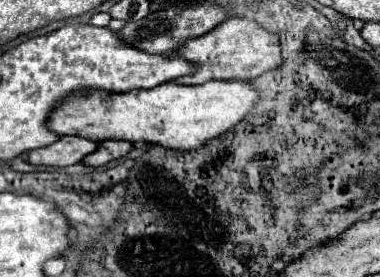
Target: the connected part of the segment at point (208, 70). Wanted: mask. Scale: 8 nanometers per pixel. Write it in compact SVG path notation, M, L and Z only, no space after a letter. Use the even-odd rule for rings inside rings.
M237 17L225 19L203 37L193 37L191 41L185 41L181 49L175 51L175 57L183 57L185 61L195 65L195 71L191 75L179 77L175 81L177 85L199 85L211 79L219 79L219 81L253 79L265 71L275 69L283 61L279 49L279 37L263 31L257 21L237 19Z

